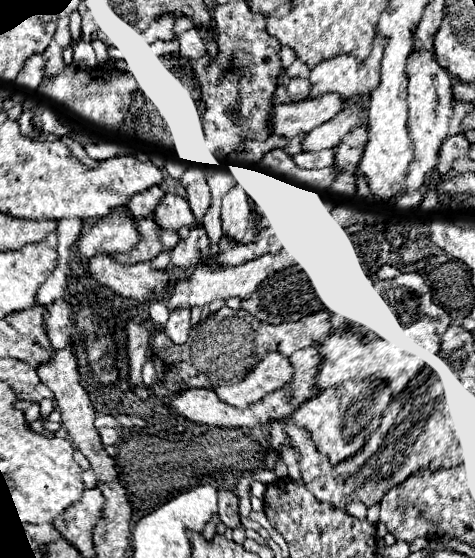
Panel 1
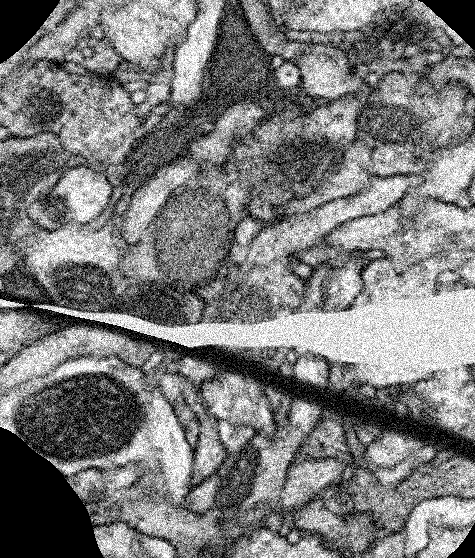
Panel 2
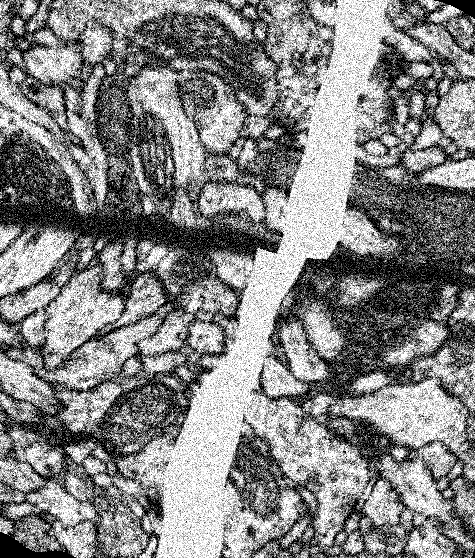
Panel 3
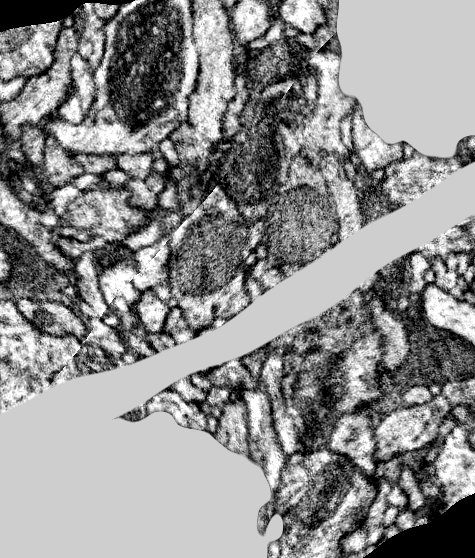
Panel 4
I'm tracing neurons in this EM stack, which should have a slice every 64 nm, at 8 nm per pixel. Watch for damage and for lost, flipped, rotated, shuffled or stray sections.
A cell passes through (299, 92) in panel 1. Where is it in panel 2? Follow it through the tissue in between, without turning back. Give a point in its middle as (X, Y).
(314, 516)

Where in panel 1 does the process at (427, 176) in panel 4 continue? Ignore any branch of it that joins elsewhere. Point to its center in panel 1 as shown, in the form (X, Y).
(320, 547)

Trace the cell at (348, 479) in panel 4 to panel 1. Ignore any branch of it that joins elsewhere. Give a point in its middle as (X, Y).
(14, 336)

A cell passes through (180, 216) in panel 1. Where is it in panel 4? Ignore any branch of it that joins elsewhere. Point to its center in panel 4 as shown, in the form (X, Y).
(150, 313)

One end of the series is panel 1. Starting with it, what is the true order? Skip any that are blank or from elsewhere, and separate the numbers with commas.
1, 3, 2, 4

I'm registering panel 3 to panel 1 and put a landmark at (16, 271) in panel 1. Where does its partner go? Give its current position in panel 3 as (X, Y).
(400, 408)

